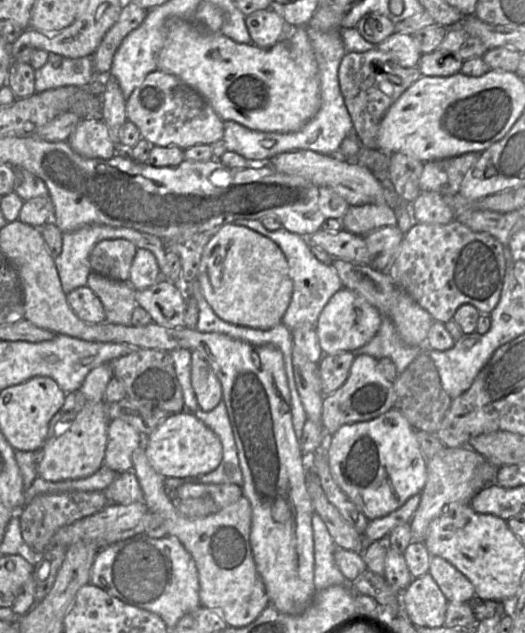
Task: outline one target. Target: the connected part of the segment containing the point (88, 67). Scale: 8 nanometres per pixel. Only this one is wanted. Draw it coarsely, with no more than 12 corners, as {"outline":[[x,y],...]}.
{"outline":[[49,52],[35,70],[35,91],[87,87],[93,55],[71,59]]}

